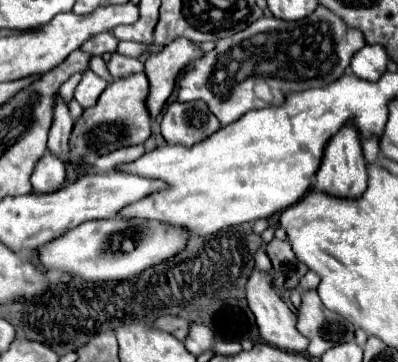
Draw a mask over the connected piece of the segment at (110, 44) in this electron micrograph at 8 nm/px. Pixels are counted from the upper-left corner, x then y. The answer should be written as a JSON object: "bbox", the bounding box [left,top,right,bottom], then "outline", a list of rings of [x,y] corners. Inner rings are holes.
{"bbox":[80,32,118,54],"outline":[[[104,32],[104,34],[98,34],[96,38],[92,36],[88,42],[84,42],[80,46],[80,50],[84,50],[86,54],[106,54],[106,52],[114,52],[118,46],[118,40],[110,34],[110,32]]]}

